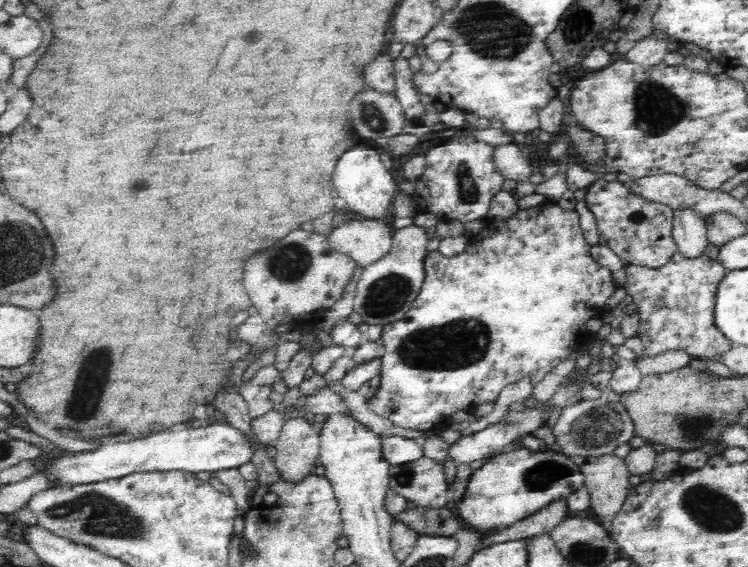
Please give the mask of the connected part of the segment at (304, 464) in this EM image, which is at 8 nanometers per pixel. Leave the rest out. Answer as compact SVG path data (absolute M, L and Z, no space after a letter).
M302 417L298 419L286 420L284 428L274 442L276 447L276 456L274 456L273 465L280 473L280 480L298 484L303 481L306 475L314 475L314 464L319 459L319 440L318 434L313 430L312 422L306 421Z

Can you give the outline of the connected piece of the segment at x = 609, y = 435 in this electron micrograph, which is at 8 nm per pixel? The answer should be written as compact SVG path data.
M604 395L598 400L583 400L564 408L552 428L560 453L568 457L596 457L614 450L636 436L636 425L620 402L608 402Z

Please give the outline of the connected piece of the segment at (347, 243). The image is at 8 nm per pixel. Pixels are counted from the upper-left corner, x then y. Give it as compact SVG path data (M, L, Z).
M355 218L331 225L332 232L326 239L336 251L353 258L358 267L376 262L391 249L393 228L390 224Z

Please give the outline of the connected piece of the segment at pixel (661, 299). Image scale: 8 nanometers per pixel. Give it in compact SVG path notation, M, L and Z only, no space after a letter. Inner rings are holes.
M677 252L668 264L660 268L648 268L647 266L627 265L626 282L624 291L628 296L632 296L636 304L638 313L638 330L636 336L642 340L646 348L647 356L658 356L668 350L684 350L692 361L702 363L706 358L712 359L720 352L724 352L731 342L714 326L713 307L715 306L715 296L727 270L717 260L712 260L704 254L696 258L686 258Z

